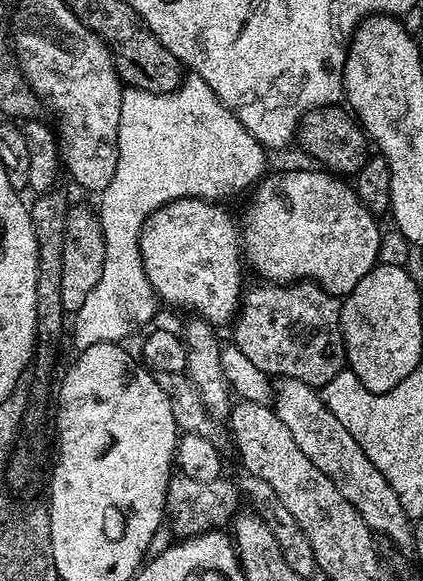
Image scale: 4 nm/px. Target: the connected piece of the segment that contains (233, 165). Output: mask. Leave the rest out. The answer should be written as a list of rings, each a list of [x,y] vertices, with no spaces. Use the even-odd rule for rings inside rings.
[[[183,81],[170,94],[150,94],[131,88],[122,91],[116,176],[112,176],[112,184],[100,194],[100,221],[106,251],[100,278],[88,299],[89,344],[121,343],[126,340],[122,338],[154,318],[156,295],[144,272],[138,243],[140,223],[147,210],[153,210],[158,202],[177,194],[218,194],[258,174],[259,153],[247,148],[252,141],[250,135],[239,133],[238,143],[218,123],[210,91],[194,82]]]

